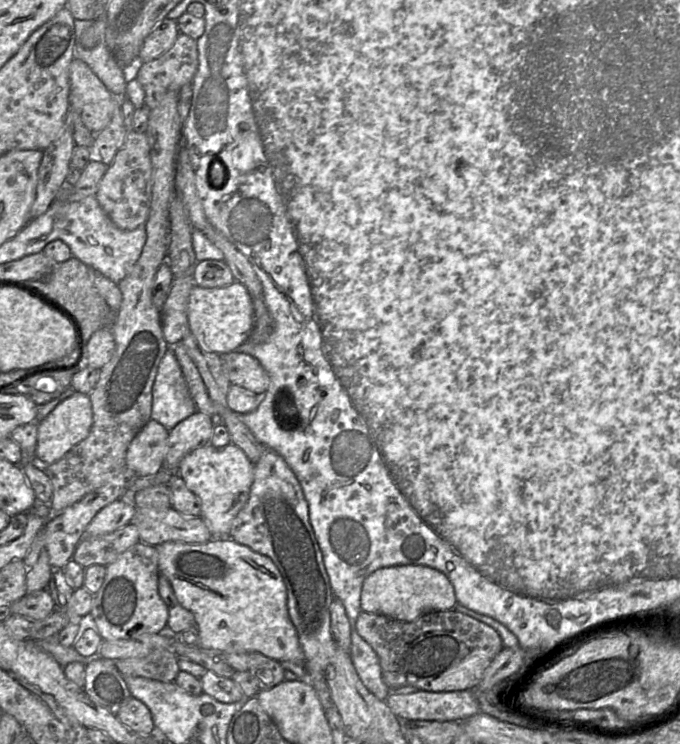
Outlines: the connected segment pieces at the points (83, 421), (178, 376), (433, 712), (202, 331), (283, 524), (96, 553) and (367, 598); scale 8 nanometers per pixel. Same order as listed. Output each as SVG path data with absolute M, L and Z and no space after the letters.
M74 392L72 396L57 405L47 417L37 423L38 437L34 461L43 466L57 462L89 435L92 423L93 412L89 395Z
M170 345L160 362L152 394L151 419L168 431L198 411Z
M474 690L391 692L386 704L400 720L463 722L480 712Z
M234 281L219 288L202 288L195 285L189 296L188 324L190 332L206 351L227 354L245 343L254 326L254 307L247 288Z
M265 449L261 458L256 463L254 463L254 478L253 478L253 483L252 483L251 490L250 490L249 499L247 503L245 504L245 506L240 510L240 512L237 514L237 516L233 520L230 533L229 533L229 538L233 539L239 544L248 546L249 548L251 548L253 551L257 553L268 556L277 566L277 568L279 569L282 575L284 583L286 585L288 614L293 625L296 628L299 643L304 653L304 658L305 658L304 667L306 669L306 672L308 675L309 673L318 673L318 672L322 672L325 675L325 670L330 664L330 662L332 661L335 655L335 651L336 651L336 642L331 632L331 619L330 619L330 606L334 600L334 595L330 586L330 580L329 580L328 574L324 566L322 552L321 552L320 546L318 544L314 530L310 522L309 507L305 499L301 485L297 477L293 473L292 469L286 463L283 457L280 456L275 451L271 449Z
M131 522L108 534L84 537L77 545L72 559L84 568L95 564L107 566L140 541L138 529Z
M398 565L377 569L363 581L361 610L411 622L431 611L453 609L457 600L454 587L442 572L423 565Z

